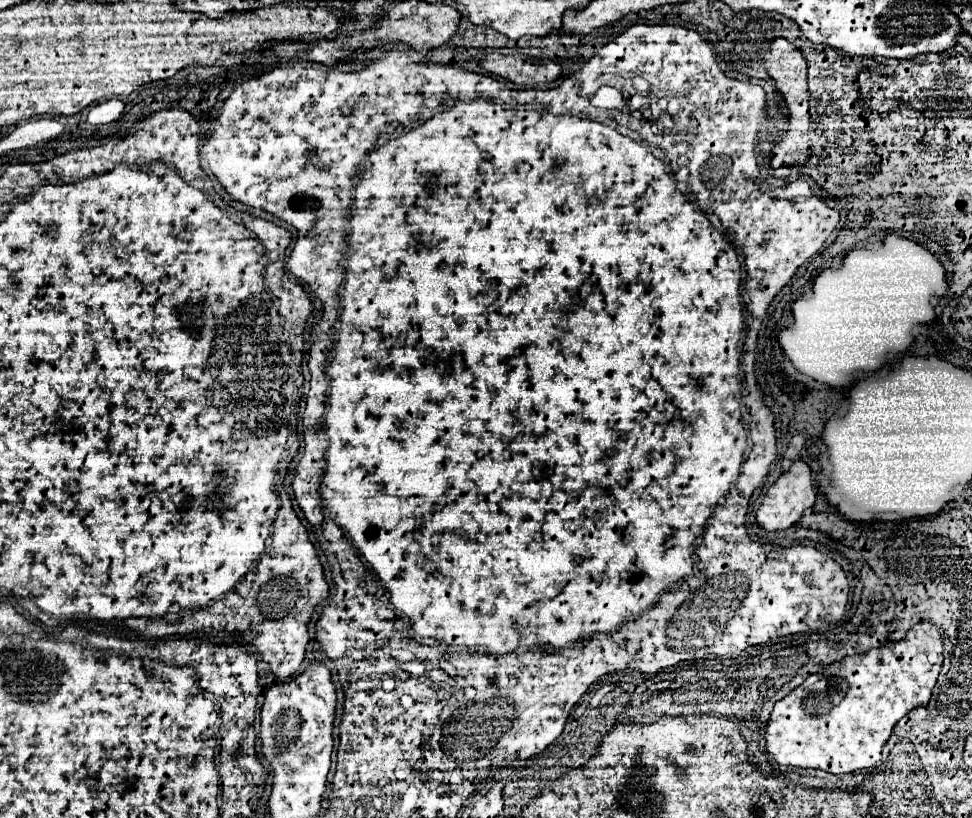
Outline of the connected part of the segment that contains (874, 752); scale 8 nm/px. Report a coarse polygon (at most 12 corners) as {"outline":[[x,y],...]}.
{"outline":[[930,622],[774,704],[778,764],[868,770],[942,666]]}

